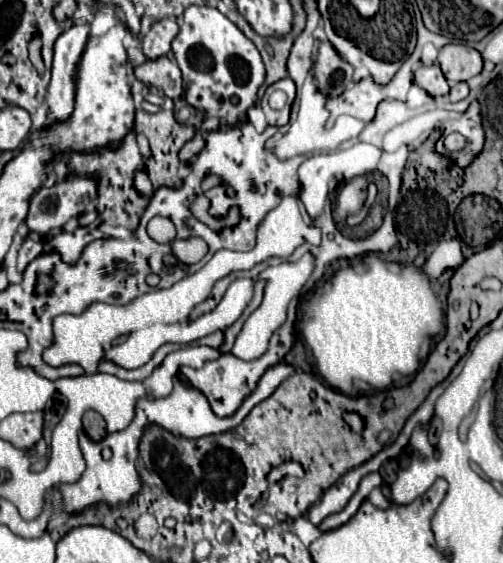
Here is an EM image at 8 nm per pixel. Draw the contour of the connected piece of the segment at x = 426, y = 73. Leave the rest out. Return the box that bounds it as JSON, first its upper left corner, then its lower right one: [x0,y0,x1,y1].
[414,65,450,97]

